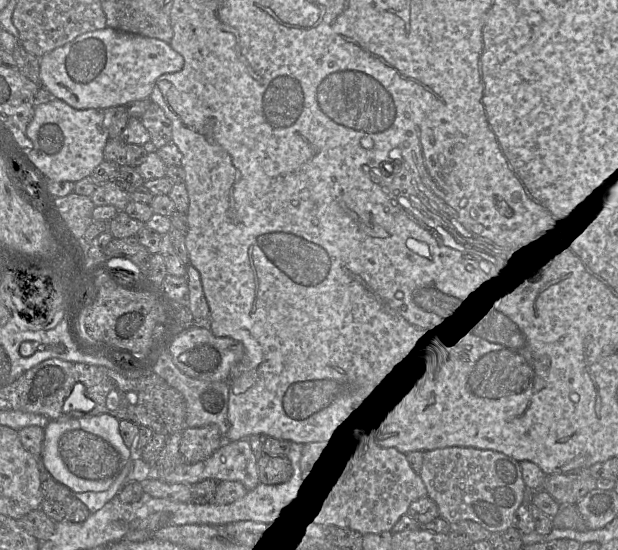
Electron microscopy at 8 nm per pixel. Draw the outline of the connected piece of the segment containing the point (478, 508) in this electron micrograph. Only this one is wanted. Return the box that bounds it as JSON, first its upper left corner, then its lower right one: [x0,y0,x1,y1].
[420,447,526,533]

